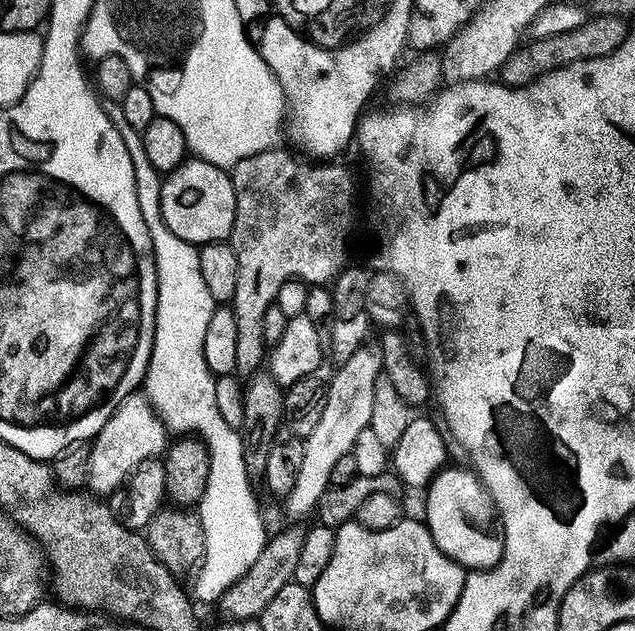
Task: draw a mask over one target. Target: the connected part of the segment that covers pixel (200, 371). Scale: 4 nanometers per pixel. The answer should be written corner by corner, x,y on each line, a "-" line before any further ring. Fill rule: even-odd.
123,119
116,121
119,134
123,138
123,142
127,146
127,154
131,154
131,166
135,170
135,194
139,198
139,214
143,214
143,222
147,222
147,230
151,234
151,242
153,243
153,257
157,260
157,313
155,314
155,322
153,323
153,349
149,355
149,365
145,371
145,379
143,381
143,395
149,399
149,404
160,418
162,424
166,429
173,434
196,434
202,441
204,441
206,448
209,450
209,470
207,478
207,486
204,487
203,498
197,505
197,513
201,519
201,525
203,526
205,550
204,558
196,569
195,582
193,584
192,595
201,602
213,602
220,601
221,596
230,588
236,581
242,578
248,570
255,564
259,554
262,553
269,540
269,533
267,534
265,526
263,524
263,518
259,510
259,504
256,496
253,494
253,490
249,483
251,483
251,477
246,470
245,462
245,448
242,446
242,440
240,431
235,429
227,421
223,419
223,416
219,414
217,407
217,401
215,399
215,377
213,371
207,366
207,362
203,358
203,334
207,334
207,322
211,322
211,314
215,307
215,301
211,298
211,294
207,291
207,286
203,286
203,276
199,274
199,258
197,257
197,248
186,242
183,238
179,238
179,234
171,234
171,230
167,230
167,226
163,222
163,214
161,213
161,181
163,179
162,173
155,170
155,166
151,166
151,162
147,162
147,154
143,151
143,142
141,141
140,132
131,130
131,126
127,126
127,122

